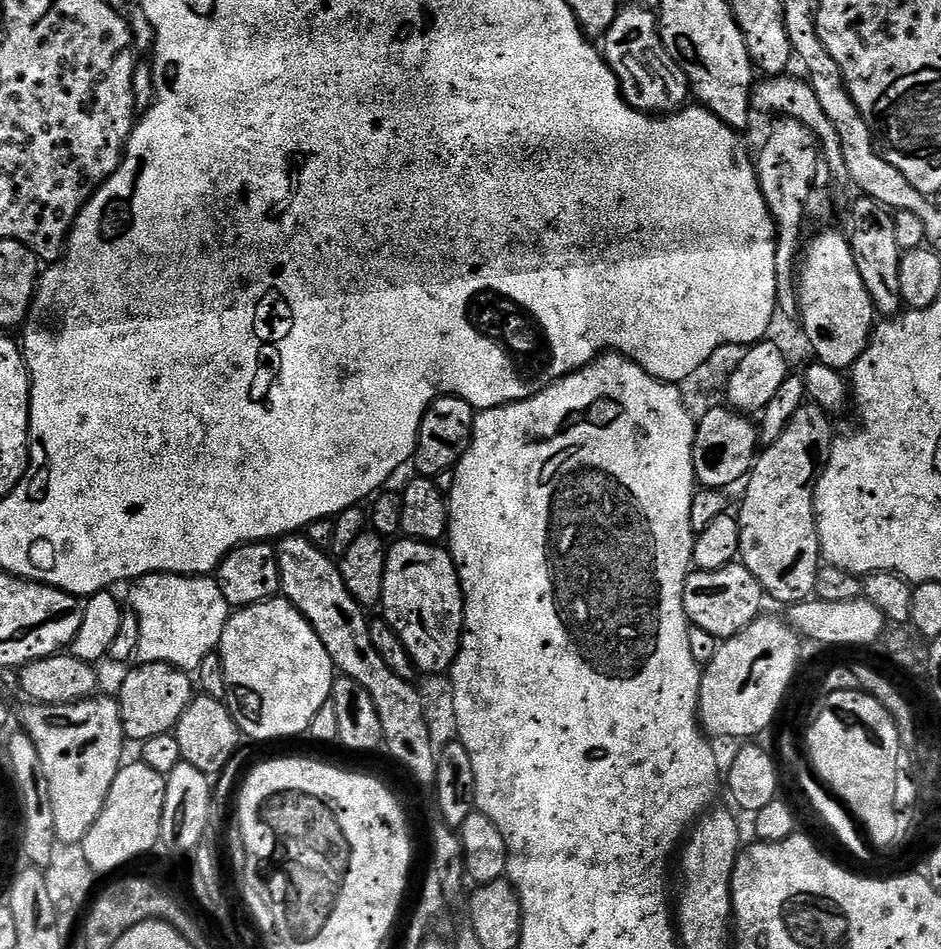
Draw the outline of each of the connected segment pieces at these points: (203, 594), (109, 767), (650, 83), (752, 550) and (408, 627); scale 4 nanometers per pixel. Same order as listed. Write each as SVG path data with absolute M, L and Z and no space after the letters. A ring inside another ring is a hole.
M154 572L151 576L141 576L131 588L130 608L140 623L140 641L135 654L140 664L173 664L176 668L196 670L202 666L202 660L207 655L219 649L220 639L228 624L230 605L226 598L222 598L222 590L211 575L175 576L169 572Z
M97 694L76 704L33 704L27 705L24 712L23 731L38 746L38 758L42 758L42 770L46 770L46 786L50 786L50 806L54 806L54 830L56 839L61 845L79 845L86 838L90 826L102 814L102 806L106 802L106 794L110 794L110 786L122 766L126 737L120 705L103 694Z
M621 7L602 44L602 55L616 76L621 96L631 108L649 114L671 114L689 103L688 79L676 59L664 49L660 41L660 22L653 9Z
M805 402L790 418L784 432L774 443L767 445L757 455L756 463L747 477L744 488L744 501L740 504L738 519L740 522L740 555L739 563L744 565L764 588L764 595L769 601L777 600L783 606L800 604L811 600L816 595L816 583L820 581L822 557L820 539L816 525L816 479L823 472L825 463L832 451L834 431L829 413L816 403Z
M400 538L393 544L396 545L387 549L384 589L380 595L380 604L384 608L382 619L396 631L398 638L402 638L402 646L406 646L421 673L447 673L460 649L460 637L465 633L464 591L460 585L460 575L456 573L456 564L452 561L452 553L447 547L427 540Z

